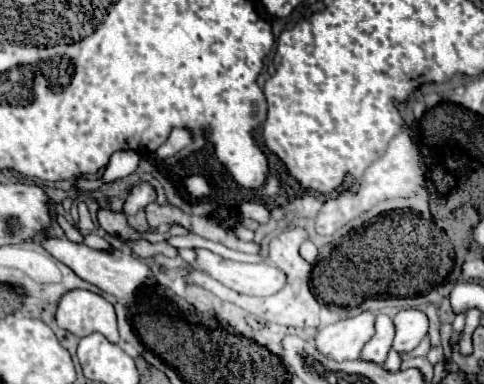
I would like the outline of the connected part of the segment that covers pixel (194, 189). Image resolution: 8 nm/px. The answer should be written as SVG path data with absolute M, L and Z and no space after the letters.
M190 176L190 178L186 178L184 184L186 184L186 190L196 198L206 196L210 192L210 184L208 184L208 180L204 176Z

